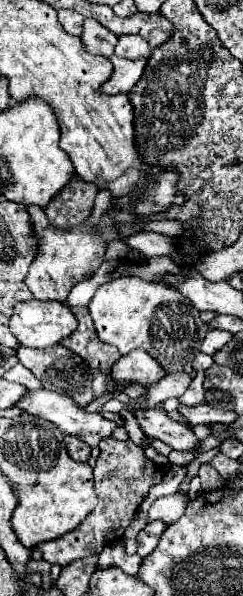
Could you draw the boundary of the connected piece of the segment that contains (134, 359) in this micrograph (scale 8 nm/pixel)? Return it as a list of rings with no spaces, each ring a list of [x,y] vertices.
[[[137,349],[137,351],[131,351],[129,355],[123,355],[113,365],[111,375],[115,381],[141,383],[143,387],[151,387],[165,375],[165,371],[149,353],[145,353],[143,349]]]

